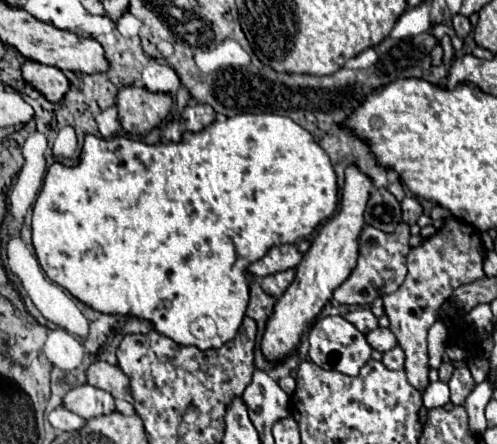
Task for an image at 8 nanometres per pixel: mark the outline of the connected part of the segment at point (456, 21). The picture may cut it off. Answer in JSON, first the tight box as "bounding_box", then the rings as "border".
{"bounding_box":[452,14,472,38],"border":[[[456,14],[456,16],[452,18],[452,24],[454,24],[454,30],[456,30],[456,34],[458,34],[460,38],[466,38],[466,36],[470,34],[470,30],[472,30],[470,20],[468,20],[466,16],[462,16],[462,14]]]}

